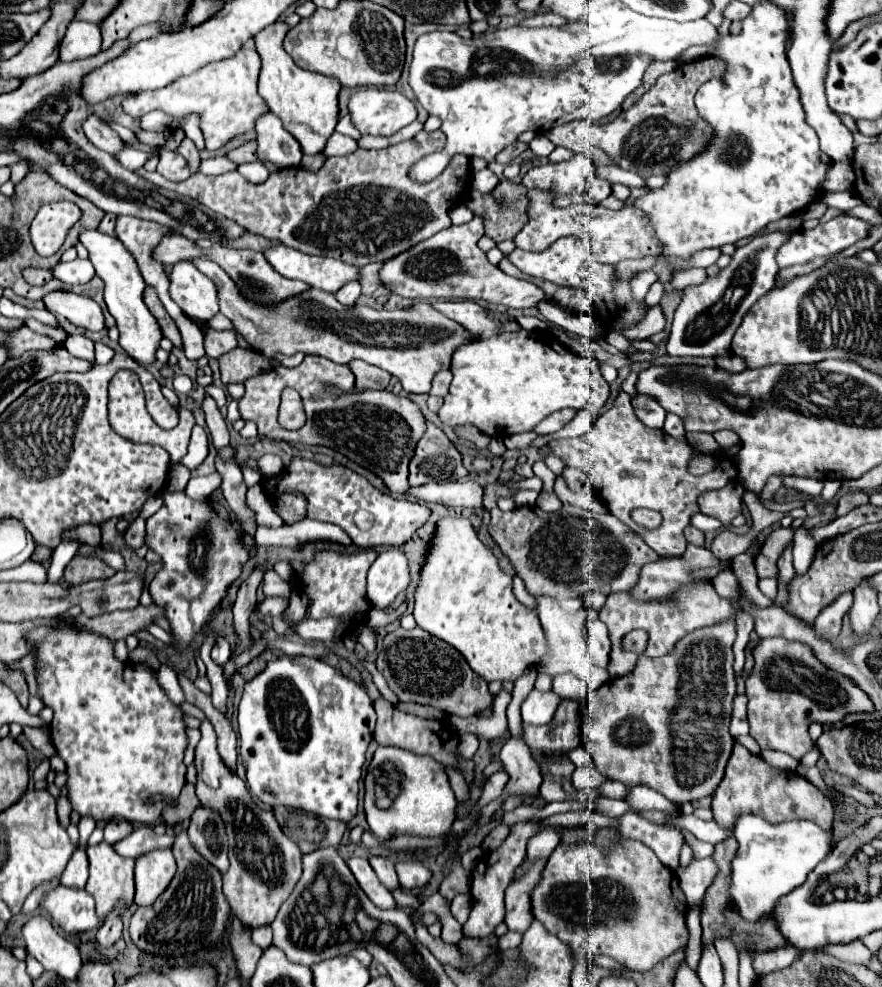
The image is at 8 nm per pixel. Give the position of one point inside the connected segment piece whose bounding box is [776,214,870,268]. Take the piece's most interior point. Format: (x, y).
(825, 239)

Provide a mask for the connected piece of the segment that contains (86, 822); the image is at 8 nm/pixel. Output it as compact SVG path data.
M82 818L80 824L78 824L78 830L80 830L80 844L82 844L84 848L86 848L86 844L88 844L88 838L90 838L90 834L92 834L94 826L96 826L96 822L92 822L92 818Z

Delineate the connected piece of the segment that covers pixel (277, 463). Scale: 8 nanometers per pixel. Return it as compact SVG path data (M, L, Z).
M264 455L258 460L262 474L266 477L278 476L284 470L284 464L276 455Z

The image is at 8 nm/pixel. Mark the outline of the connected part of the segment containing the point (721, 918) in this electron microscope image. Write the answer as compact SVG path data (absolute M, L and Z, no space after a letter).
M734 838L730 840L724 840L720 844L716 844L716 852L714 852L714 860L720 868L718 876L716 876L716 882L714 886L708 888L706 896L704 896L704 910L702 910L702 950L710 944L714 944L716 940L716 934L724 934L734 946L738 952L742 950L748 950L752 954L752 958L758 954L758 952L770 952L770 950L778 950L778 948L786 948L788 942L784 942L784 936L780 934L780 928L776 926L776 920L772 920L772 914L766 914L764 918L756 920L756 922L744 922L740 918L740 912L736 910L736 904L732 902L732 896L728 894L728 882L730 882L730 862L732 858L736 856L736 850L738 850L738 842Z

